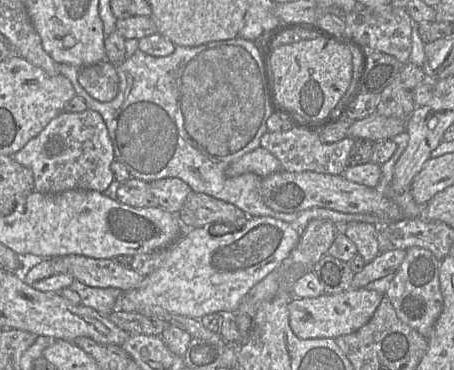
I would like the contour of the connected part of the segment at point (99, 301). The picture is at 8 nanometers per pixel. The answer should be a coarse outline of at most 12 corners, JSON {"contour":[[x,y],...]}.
{"contour":[[75,279],[69,289],[82,305],[104,317],[114,311],[123,292],[118,288],[87,286]]}

